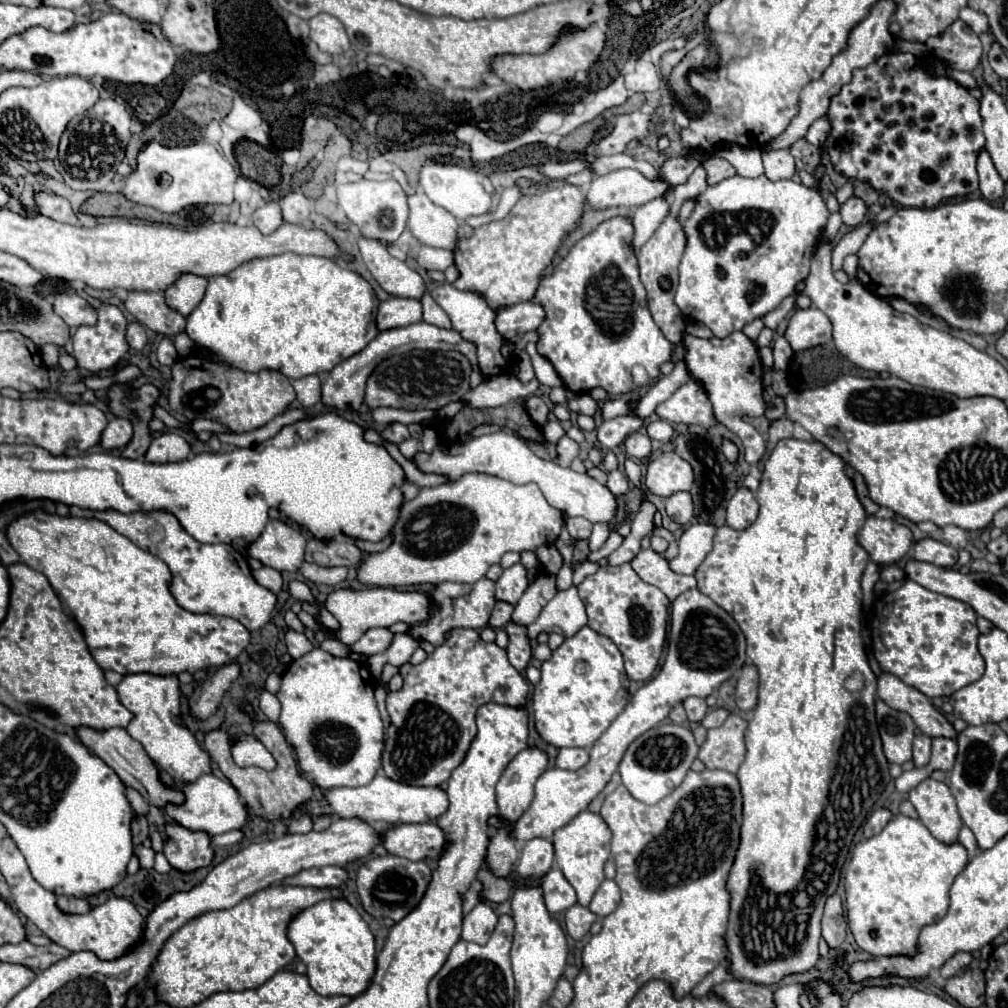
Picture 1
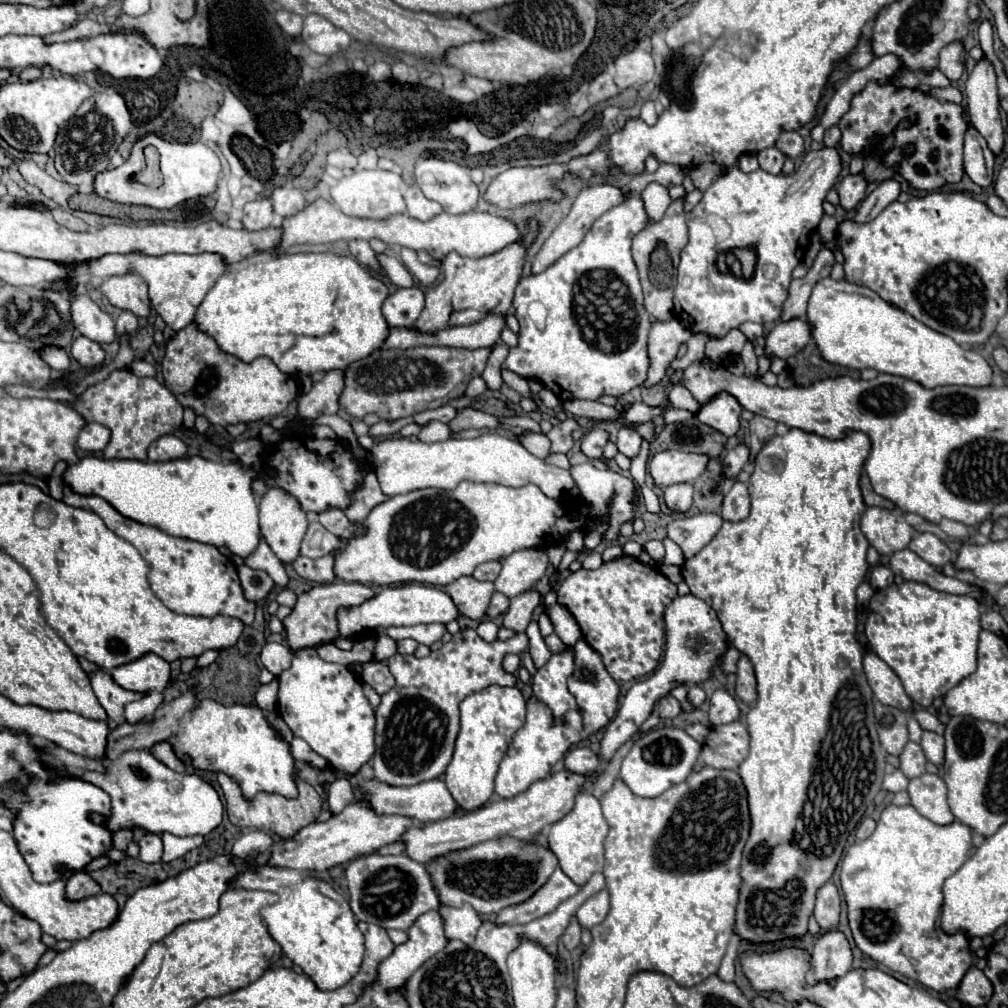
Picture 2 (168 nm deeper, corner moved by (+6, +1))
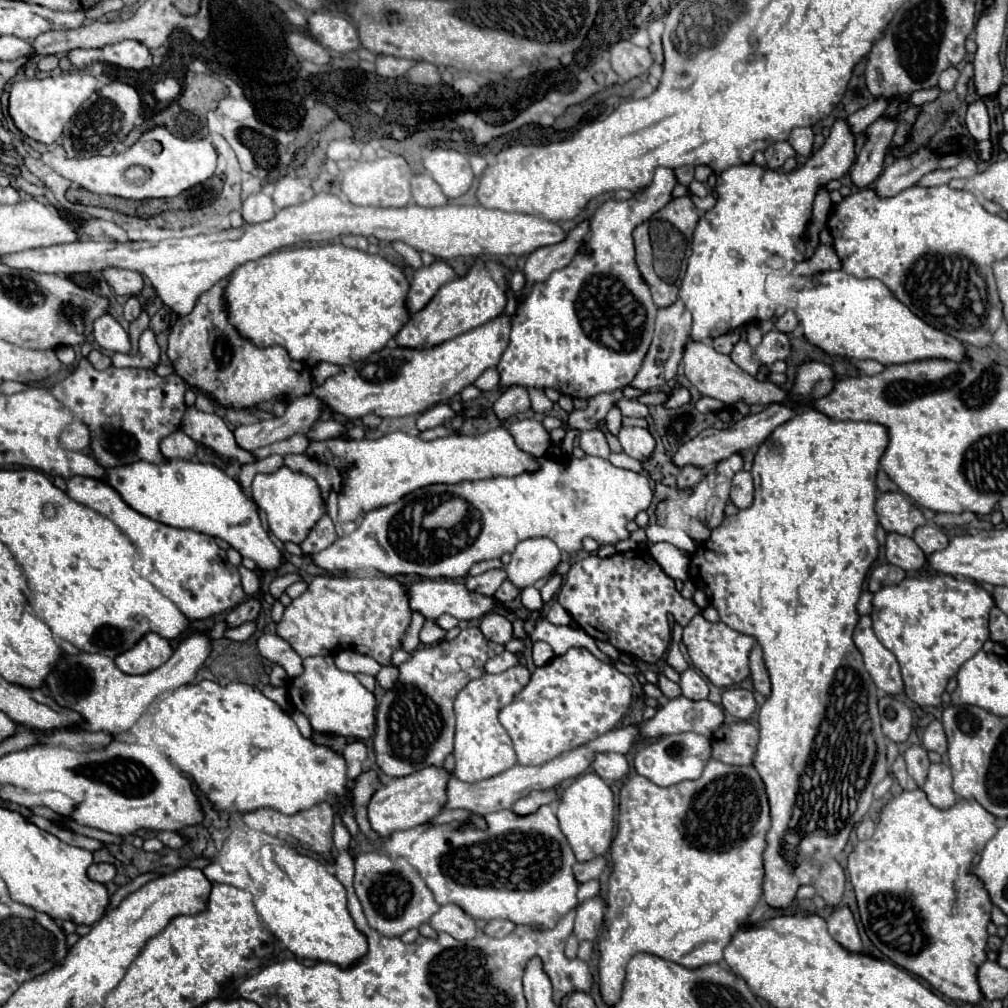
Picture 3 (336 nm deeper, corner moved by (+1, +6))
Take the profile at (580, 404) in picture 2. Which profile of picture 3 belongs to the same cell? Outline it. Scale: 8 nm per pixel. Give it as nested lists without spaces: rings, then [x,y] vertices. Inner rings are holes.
[[[621,399],[615,405],[625,417],[647,417],[647,407],[641,405],[637,399]]]

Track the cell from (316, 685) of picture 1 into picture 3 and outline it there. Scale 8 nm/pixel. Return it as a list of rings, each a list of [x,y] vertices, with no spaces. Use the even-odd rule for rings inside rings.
[[[307,657],[303,659],[303,675],[295,677],[289,685],[289,695],[295,707],[309,719],[311,727],[319,733],[335,733],[349,739],[367,739],[375,731],[375,695],[367,691],[353,673],[335,667],[333,657]]]

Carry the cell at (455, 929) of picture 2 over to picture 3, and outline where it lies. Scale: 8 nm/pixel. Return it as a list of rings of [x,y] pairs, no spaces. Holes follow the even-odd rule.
[[[449,903],[439,907],[439,911],[429,919],[429,925],[439,933],[449,933],[455,939],[473,939],[477,935],[477,923],[457,905]]]

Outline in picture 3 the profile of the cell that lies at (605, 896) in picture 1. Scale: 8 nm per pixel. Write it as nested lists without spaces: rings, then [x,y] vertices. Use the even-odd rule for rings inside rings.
[[[599,897],[587,899],[577,907],[577,917],[575,917],[575,937],[577,941],[595,941],[599,935],[599,927],[603,923],[603,909],[605,903]]]

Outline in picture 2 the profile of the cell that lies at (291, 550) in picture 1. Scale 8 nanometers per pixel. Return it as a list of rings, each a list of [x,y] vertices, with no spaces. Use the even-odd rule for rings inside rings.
[[[270,488],[262,500],[260,500],[260,530],[264,540],[268,542],[268,546],[272,548],[272,552],[278,556],[280,562],[284,564],[292,564],[298,558],[300,552],[300,542],[304,538],[304,532],[308,528],[308,520],[306,514],[302,512],[300,504],[286,494],[280,488]]]

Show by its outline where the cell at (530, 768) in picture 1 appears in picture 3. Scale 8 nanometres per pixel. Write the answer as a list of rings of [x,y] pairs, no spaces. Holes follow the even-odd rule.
[[[569,649],[565,655],[555,655],[553,663],[547,663],[545,667],[537,667],[533,671],[531,681],[513,697],[509,705],[501,709],[499,721],[513,739],[513,747],[521,765],[547,763],[549,759],[555,759],[563,751],[571,751],[611,731],[627,713],[631,697],[633,697],[633,683],[627,675],[599,661],[587,649]]]

